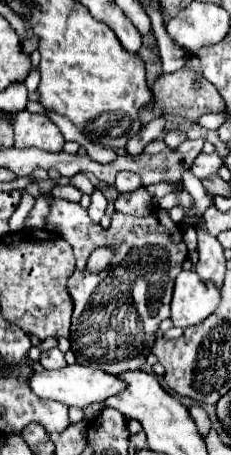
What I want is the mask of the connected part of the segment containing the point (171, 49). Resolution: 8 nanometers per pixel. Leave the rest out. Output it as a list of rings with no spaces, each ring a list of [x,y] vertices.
[[[162,17],[152,21],[152,31],[156,35],[156,43],[158,43],[158,49],[160,49],[160,61],[162,61],[162,73],[174,73],[178,69],[184,67],[186,59],[188,59],[188,53],[184,49],[180,49],[180,45],[176,45],[166,29],[164,29],[164,23],[162,23]]]

